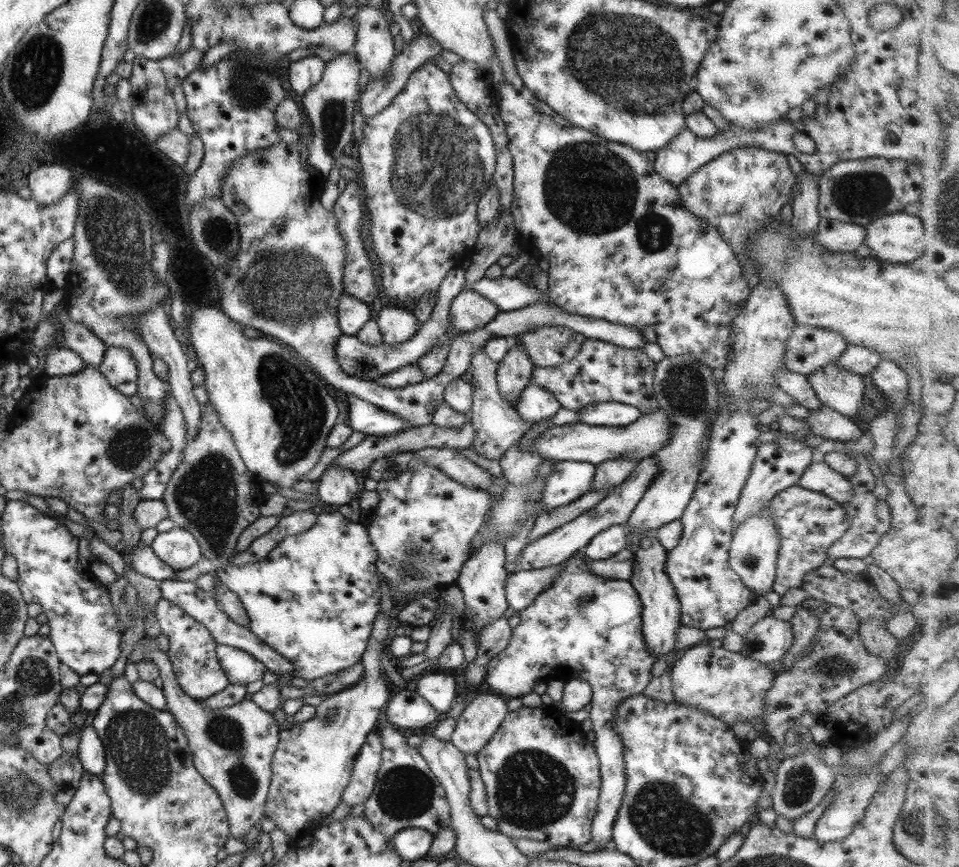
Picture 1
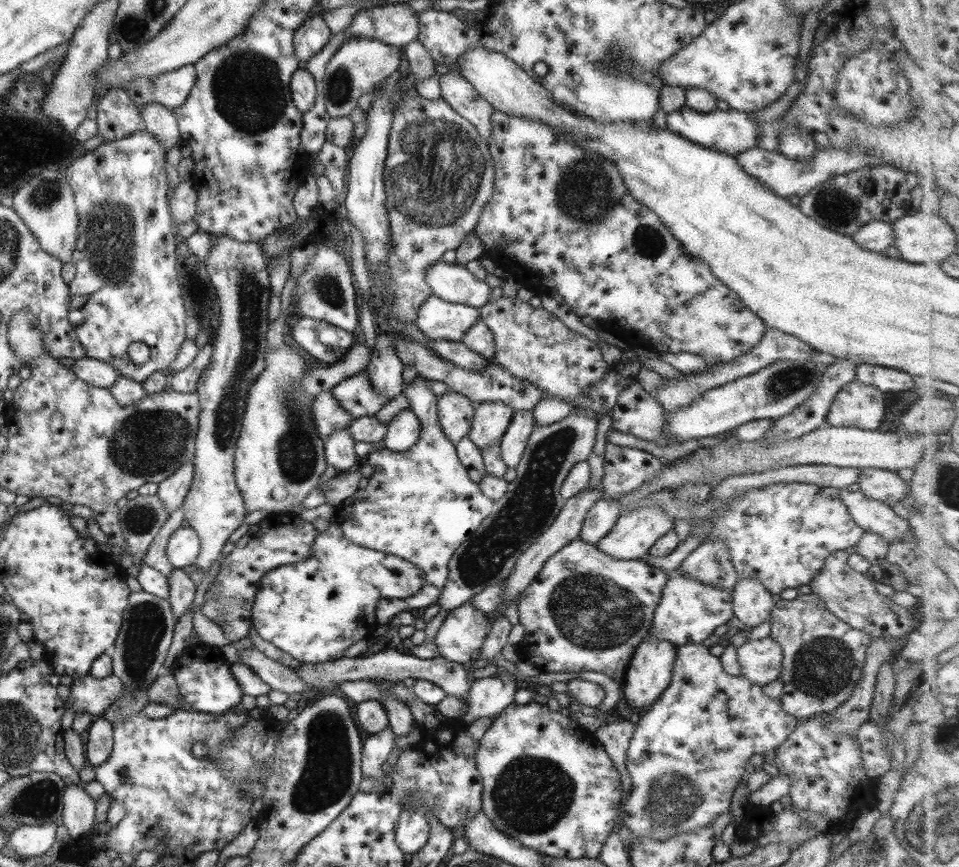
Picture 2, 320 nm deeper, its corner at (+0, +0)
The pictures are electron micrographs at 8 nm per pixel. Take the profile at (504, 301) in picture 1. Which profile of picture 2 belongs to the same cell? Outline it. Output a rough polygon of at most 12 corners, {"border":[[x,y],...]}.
{"border":[[437,261],[425,268],[431,295],[478,309],[490,286],[464,267]]}

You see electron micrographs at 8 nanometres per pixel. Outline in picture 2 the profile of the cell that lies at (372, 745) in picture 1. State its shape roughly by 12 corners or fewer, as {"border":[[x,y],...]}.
{"border":[[393,731],[363,740],[363,777],[384,776],[380,766],[395,746]]}

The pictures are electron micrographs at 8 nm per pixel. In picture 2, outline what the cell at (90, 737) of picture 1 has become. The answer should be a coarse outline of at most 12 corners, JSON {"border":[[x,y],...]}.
{"border":[[93,718],[84,734],[85,760],[103,765],[112,752],[111,723]]}

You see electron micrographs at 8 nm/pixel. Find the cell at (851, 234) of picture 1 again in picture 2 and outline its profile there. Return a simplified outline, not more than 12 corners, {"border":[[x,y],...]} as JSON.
{"border":[[871,220],[851,236],[863,250],[884,253],[894,243],[887,222]]}

